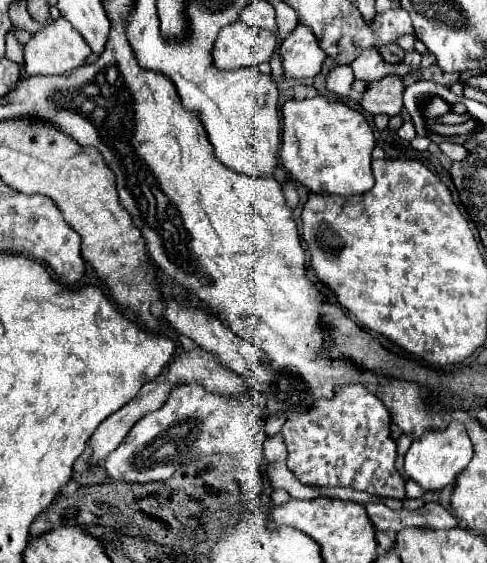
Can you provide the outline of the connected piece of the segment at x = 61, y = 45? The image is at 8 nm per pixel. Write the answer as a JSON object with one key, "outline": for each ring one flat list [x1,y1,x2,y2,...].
{"outline":[[56,18,52,24,42,28,32,36,32,40,24,46,24,70,26,76,46,76,46,74,68,74,72,68,78,68,84,64,84,60,92,54,90,46,86,44,84,36,72,28,72,24,66,18]]}

